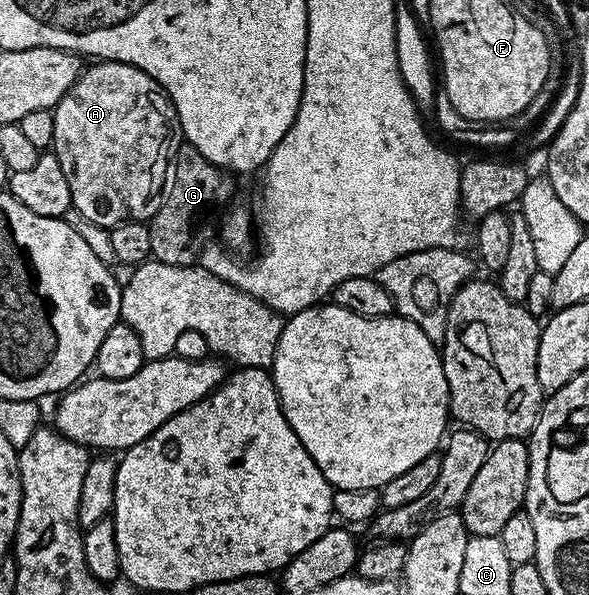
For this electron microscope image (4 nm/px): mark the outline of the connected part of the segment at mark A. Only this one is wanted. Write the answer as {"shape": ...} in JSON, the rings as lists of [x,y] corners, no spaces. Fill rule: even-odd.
{"shape":[[[100,61],[88,64],[79,78],[65,91],[53,110],[55,122],[53,123],[53,139],[55,140],[53,152],[61,163],[61,171],[65,171],[65,179],[69,179],[69,191],[71,192],[71,204],[89,223],[97,223],[104,227],[114,227],[120,225],[122,221],[141,221],[146,222],[155,216],[159,210],[159,202],[163,195],[163,187],[167,184],[167,162],[169,160],[169,148],[167,149],[167,140],[171,137],[171,128],[174,130],[177,125],[175,108],[168,99],[167,92],[159,86],[145,71],[141,71],[132,65],[126,65],[120,61]]]}

